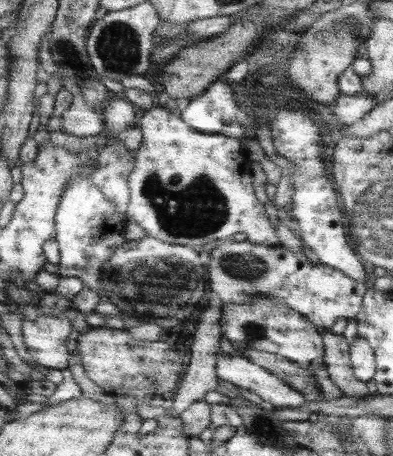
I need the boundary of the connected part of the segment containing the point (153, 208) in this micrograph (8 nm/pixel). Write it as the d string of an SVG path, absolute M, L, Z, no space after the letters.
M162 105L147 109L146 112L140 113L136 120L136 128L139 130L141 144L135 152L135 158L133 160L133 169L129 174L128 190L129 190L129 202L127 202L127 208L123 214L124 221L132 222L139 225L145 231L146 236L151 236L156 240L161 240L166 244L175 244L185 246L189 249L200 250L203 245L211 242L219 242L229 237L232 237L235 232L241 232L245 234L248 242L256 245L263 245L267 247L276 247L278 245L277 236L275 234L275 228L269 222L267 213L263 203L257 200L255 197L252 183L250 182L250 163L244 150L241 150L241 144L237 143L233 138L228 138L215 133L199 133L189 126L186 126L178 117L177 112L163 108Z

